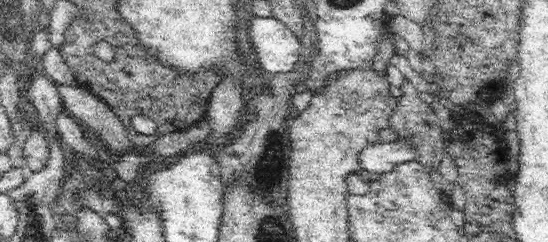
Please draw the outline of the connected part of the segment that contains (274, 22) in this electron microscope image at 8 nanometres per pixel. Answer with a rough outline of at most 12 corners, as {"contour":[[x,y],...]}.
{"contour":[[255,16],[246,38],[265,71],[286,75],[300,37],[281,20]]}

